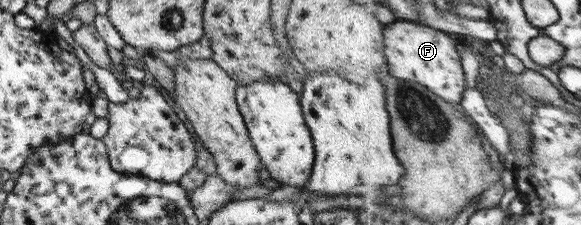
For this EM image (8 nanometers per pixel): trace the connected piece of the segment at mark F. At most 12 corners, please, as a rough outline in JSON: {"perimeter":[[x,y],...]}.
{"perimeter":[[387,25],[392,75],[450,103],[464,99],[457,37]]}

